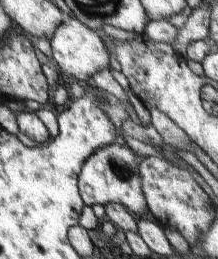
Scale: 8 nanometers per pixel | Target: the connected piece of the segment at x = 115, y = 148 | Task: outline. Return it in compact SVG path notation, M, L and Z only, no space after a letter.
M115 141L113 144L102 146L96 150L84 163L78 178L78 189L83 202L87 206L93 204L119 203L129 212L140 218L145 218L148 204L141 190L140 157L133 152L129 145L122 146Z

